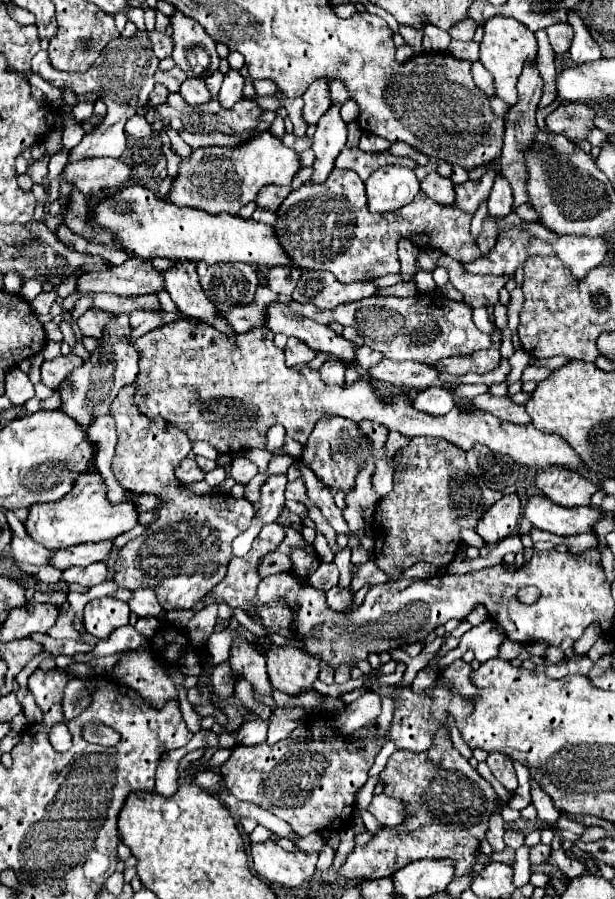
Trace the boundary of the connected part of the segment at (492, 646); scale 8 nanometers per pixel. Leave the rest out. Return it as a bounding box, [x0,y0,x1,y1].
[437,619,505,669]

